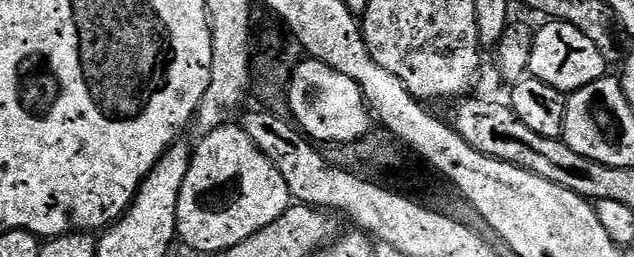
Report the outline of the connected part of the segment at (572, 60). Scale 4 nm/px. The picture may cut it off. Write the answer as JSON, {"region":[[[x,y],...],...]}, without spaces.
{"region":[[[550,19],[545,23],[547,25],[542,30],[539,28],[534,35],[529,76],[540,79],[548,83],[548,87],[556,87],[567,95],[596,79],[607,76],[606,58],[600,55],[596,43],[592,43],[592,39],[584,35],[584,31],[572,27],[567,21]]]}

